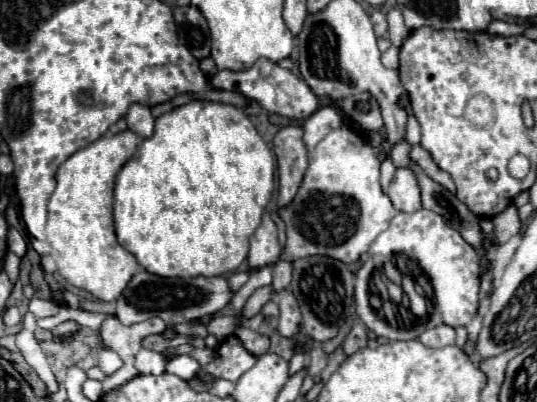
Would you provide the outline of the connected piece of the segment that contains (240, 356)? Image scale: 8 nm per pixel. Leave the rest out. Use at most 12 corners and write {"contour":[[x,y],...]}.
{"contour":[[235,336],[219,346],[217,358],[203,368],[213,378],[237,382],[257,356]]}

